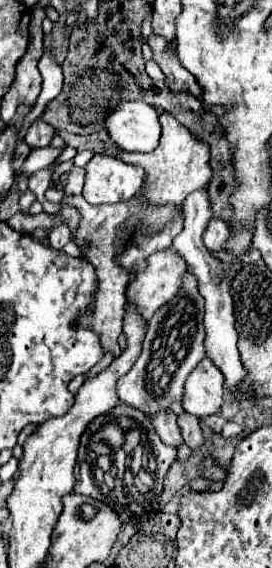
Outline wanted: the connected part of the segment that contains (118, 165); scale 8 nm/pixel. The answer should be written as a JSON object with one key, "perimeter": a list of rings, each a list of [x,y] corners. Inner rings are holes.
{"perimeter":[[[93,156],[85,170],[83,198],[93,206],[131,200],[145,182],[145,172],[139,172],[131,164],[123,164],[119,158]]]}

